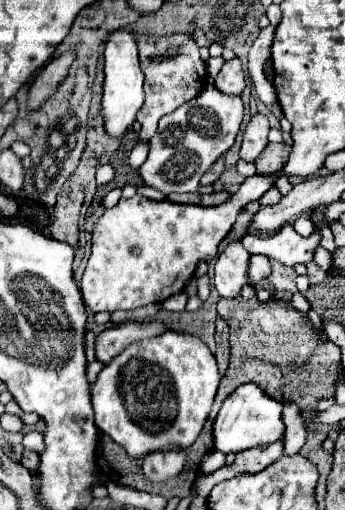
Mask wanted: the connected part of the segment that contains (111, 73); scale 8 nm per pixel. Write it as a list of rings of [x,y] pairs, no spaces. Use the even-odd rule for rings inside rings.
[[[125,30],[107,34],[103,56],[105,56],[105,64],[103,64],[105,80],[103,80],[103,98],[101,98],[101,118],[105,124],[105,132],[111,138],[119,138],[135,122],[135,116],[139,108],[143,106],[143,96],[145,96],[143,94],[143,72],[139,68],[135,40]]]

